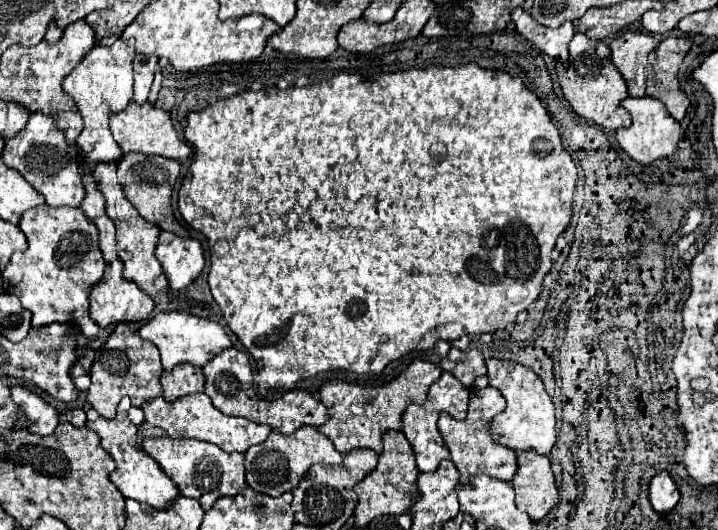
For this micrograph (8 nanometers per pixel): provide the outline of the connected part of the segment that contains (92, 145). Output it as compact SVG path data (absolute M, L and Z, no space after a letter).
M116 40L112 46L94 46L82 58L82 62L64 78L62 90L74 98L78 112L84 120L84 130L78 136L76 144L90 168L94 168L94 164L98 162L118 162L122 156L108 128L108 114L124 110L128 102L132 100L132 80L134 80L132 60L134 56L136 56L134 46L124 40Z

